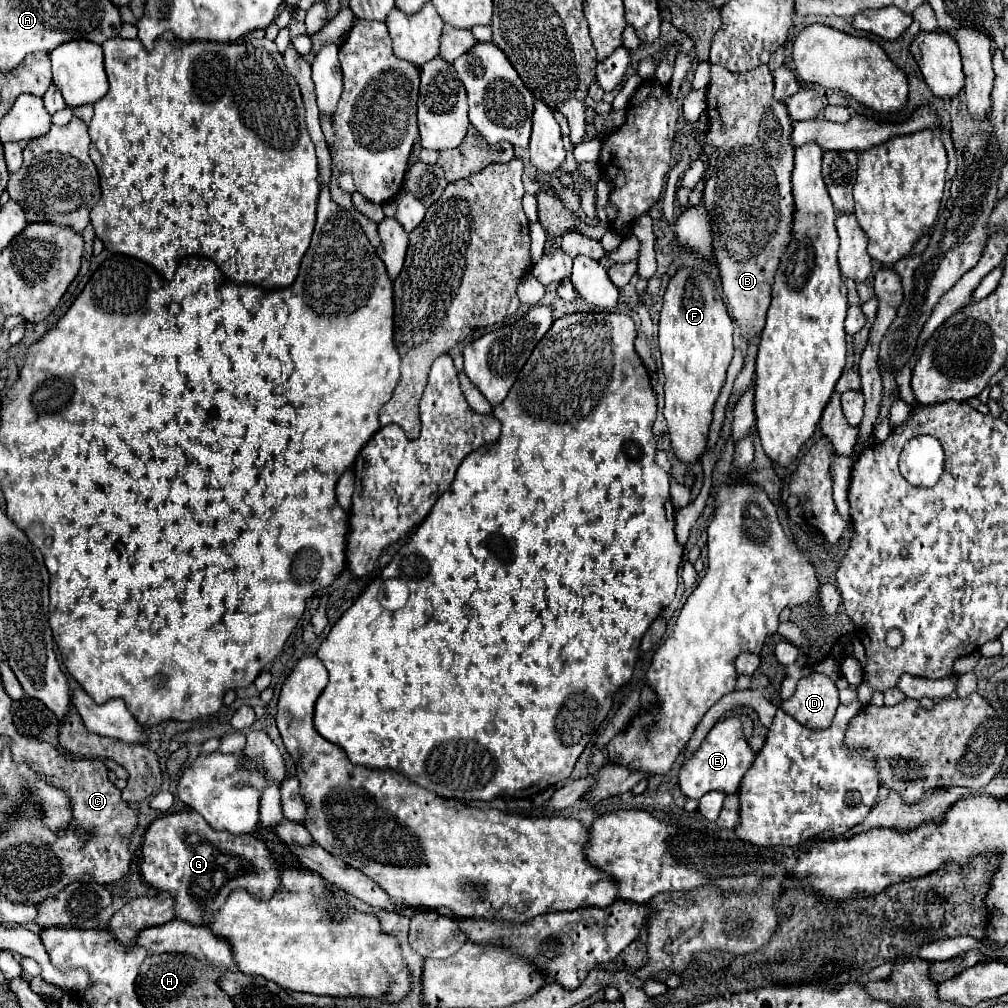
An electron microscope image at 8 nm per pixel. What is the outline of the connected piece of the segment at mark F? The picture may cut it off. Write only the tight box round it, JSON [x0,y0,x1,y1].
[659,269,733,465]

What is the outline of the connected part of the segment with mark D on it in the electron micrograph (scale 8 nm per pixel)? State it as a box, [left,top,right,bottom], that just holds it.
[781,673,839,729]

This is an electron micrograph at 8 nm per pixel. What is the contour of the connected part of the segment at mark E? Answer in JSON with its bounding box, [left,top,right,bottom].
[679,717,755,799]

